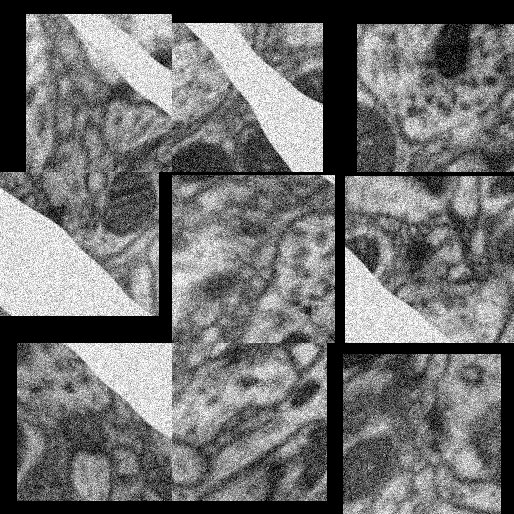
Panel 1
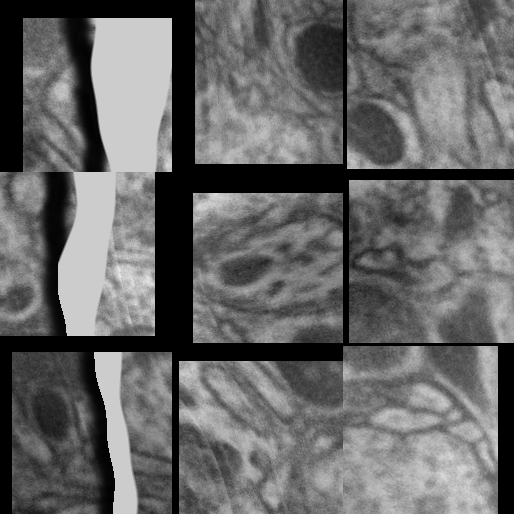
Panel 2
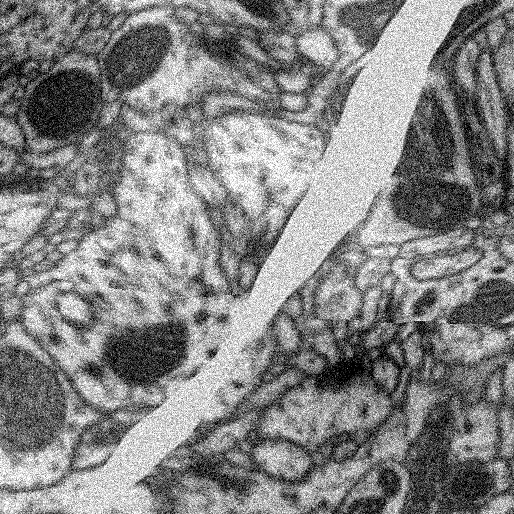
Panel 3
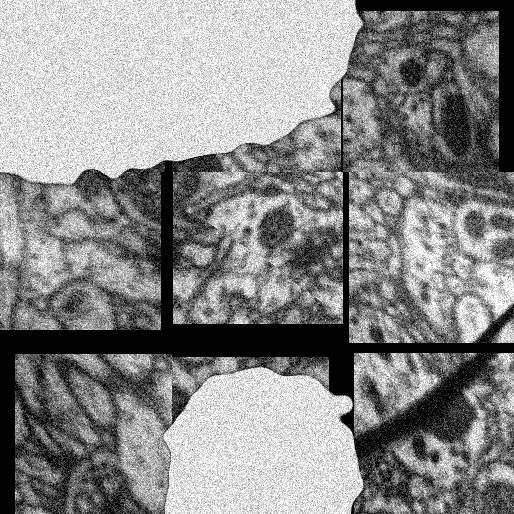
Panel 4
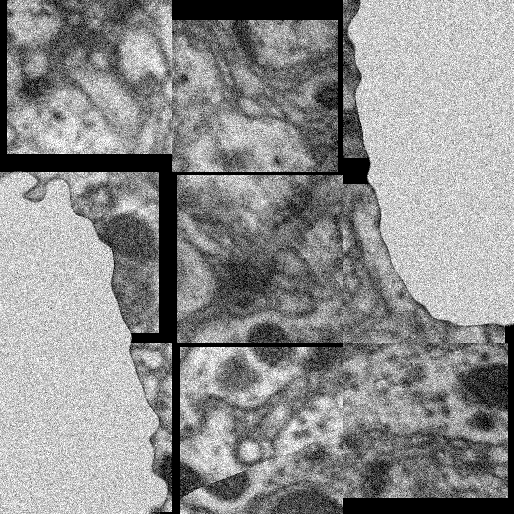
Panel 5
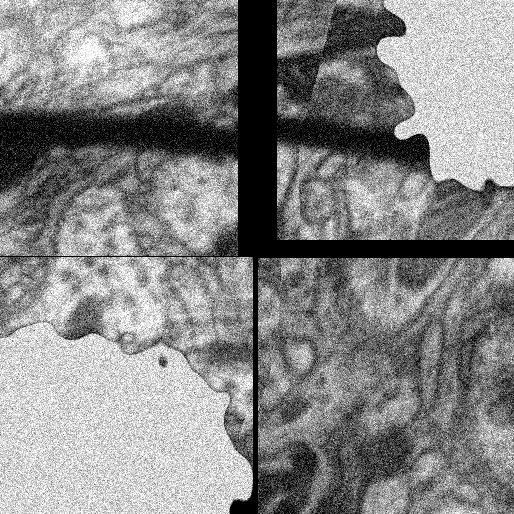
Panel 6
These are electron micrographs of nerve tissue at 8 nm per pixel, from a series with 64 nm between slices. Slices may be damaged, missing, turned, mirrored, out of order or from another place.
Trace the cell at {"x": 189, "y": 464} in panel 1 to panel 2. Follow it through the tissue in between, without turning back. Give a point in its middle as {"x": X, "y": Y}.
{"x": 29, "y": 190}

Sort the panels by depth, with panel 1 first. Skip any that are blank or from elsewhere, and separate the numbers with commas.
1, 6, 3, 2, 4, 5

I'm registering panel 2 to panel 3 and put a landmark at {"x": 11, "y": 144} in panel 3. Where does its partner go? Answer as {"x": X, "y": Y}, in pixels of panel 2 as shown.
{"x": 289, "y": 11}

